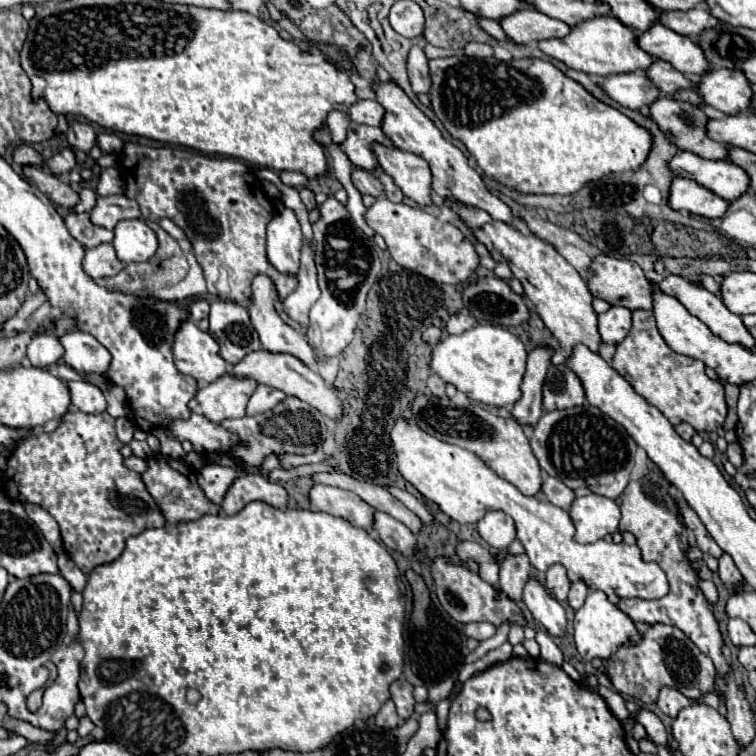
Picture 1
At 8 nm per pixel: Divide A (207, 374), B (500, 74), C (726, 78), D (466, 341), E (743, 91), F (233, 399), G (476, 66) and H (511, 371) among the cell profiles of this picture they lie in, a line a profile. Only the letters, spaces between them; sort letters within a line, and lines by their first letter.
A
B G
C E
D H
F

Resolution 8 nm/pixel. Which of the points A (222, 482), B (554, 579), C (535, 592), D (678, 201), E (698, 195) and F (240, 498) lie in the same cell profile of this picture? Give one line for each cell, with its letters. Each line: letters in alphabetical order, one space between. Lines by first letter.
A
B
C
D E
F

